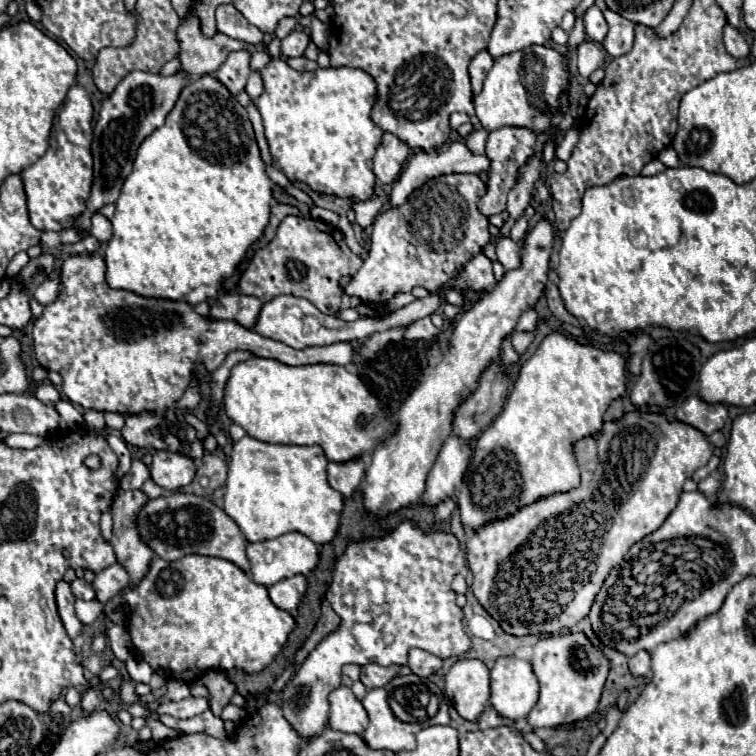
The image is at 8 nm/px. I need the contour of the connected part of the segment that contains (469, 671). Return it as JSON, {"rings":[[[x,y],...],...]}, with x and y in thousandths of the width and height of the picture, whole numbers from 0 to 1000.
{"rings":[[[604,873],[589,894],[589,918],[618,955],[631,955],[647,929],[647,886],[636,873]]]}

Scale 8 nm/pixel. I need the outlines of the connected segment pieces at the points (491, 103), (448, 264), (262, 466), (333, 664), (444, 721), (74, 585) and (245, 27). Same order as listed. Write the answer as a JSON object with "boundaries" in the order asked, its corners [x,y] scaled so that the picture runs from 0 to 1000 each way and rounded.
{"boundaries":[[[[702,61],[679,69],[676,74],[665,74],[665,79],[655,79],[652,90],[647,93],[639,108],[636,124],[626,132],[628,151],[644,175],[668,167],[684,167],[684,169],[700,169],[708,177],[718,177],[729,169],[729,156],[734,148],[747,151],[753,146],[750,116],[753,116],[753,90],[747,74],[729,61],[726,63]]],[[[591,230],[552,249],[528,275],[515,275],[496,288],[488,339],[464,373],[454,378],[459,392],[509,402],[528,386],[560,378],[575,386],[591,376],[602,357],[618,349],[649,317],[647,291],[634,283],[631,265],[642,254],[631,230]]],[[[321,577],[308,587],[295,675],[313,690],[327,717],[351,717],[380,704],[398,704],[417,720],[440,714],[454,656],[433,638],[433,606],[422,590],[353,587]]],[[[530,690],[517,706],[512,706],[509,712],[501,712],[501,714],[480,714],[480,717],[472,717],[472,720],[462,720],[456,733],[446,741],[443,746],[443,754],[440,754],[440,770],[435,772],[433,778],[433,794],[438,796],[440,807],[451,815],[451,828],[446,836],[438,836],[433,844],[427,844],[422,849],[422,854],[406,868],[406,873],[398,878],[398,884],[393,886],[393,892],[385,897],[385,902],[372,913],[372,939],[374,939],[374,947],[377,952],[388,960],[388,966],[401,976],[401,979],[411,979],[411,976],[419,976],[430,963],[433,963],[433,955],[435,955],[435,913],[443,913],[448,910],[454,902],[451,902],[451,886],[456,878],[475,878],[475,881],[485,881],[485,878],[501,878],[501,881],[517,881],[517,878],[525,878],[525,881],[536,881],[538,873],[538,862],[544,857],[557,857],[557,860],[565,860],[581,870],[607,870],[610,865],[620,862],[626,857],[626,849],[620,844],[620,839],[615,836],[612,831],[612,807],[602,799],[602,783],[597,780],[597,767],[602,759],[610,757],[610,751],[615,749],[615,733],[607,728],[607,717],[599,706],[589,706],[589,704],[573,704],[573,706],[562,706],[557,704],[546,690]]],[[[585,929],[578,944],[566,951],[566,959],[594,959],[595,947],[594,947],[594,933],[590,929]]],[[[102,765],[94,770],[94,780],[97,780],[97,788],[99,791],[107,791],[107,794],[126,794],[126,778],[112,770],[110,765]]],[[[290,5],[287,8],[287,40],[329,58],[345,58],[348,42],[329,32],[324,21],[308,5]]]]}

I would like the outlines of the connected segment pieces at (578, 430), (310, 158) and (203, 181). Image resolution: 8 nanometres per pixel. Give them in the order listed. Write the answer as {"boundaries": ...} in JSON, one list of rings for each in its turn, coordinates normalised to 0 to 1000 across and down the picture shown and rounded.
{"boundaries":[[[[742,439],[726,442],[710,466],[689,484],[665,545],[631,579],[623,608],[623,632],[612,632],[620,653],[604,653],[610,693],[618,701],[631,704],[652,688],[679,683],[684,675],[710,664],[713,659],[763,646],[766,616],[758,590],[769,579],[784,577],[798,566],[798,548],[803,545],[808,529],[819,526],[821,521],[827,521],[827,476],[821,468],[795,466],[784,458],[763,455],[758,447]]],[[[369,77],[358,79],[345,93],[345,103],[351,119],[340,135],[340,146],[348,156],[351,183],[356,188],[361,209],[366,212],[366,222],[380,235],[398,238],[417,254],[485,265],[493,257],[496,246],[491,217],[507,177],[507,172],[499,169],[491,159],[491,143],[496,135],[496,108],[491,106],[491,101],[472,90],[419,90],[417,95],[393,95]]],[[[271,98],[261,106],[255,106],[250,114],[242,116],[242,122],[239,122],[231,143],[224,148],[218,164],[189,185],[189,190],[184,193],[179,217],[176,217],[176,228],[163,241],[160,259],[152,270],[155,272],[152,286],[147,291],[149,294],[149,312],[139,328],[142,376],[152,384],[168,384],[168,386],[176,386],[176,389],[192,392],[192,394],[242,397],[250,405],[258,405],[258,402],[271,399],[276,394],[284,394],[292,384],[295,373],[308,365],[313,349],[321,344],[329,325],[348,312],[348,304],[356,294],[356,267],[358,267],[358,238],[351,230],[351,214],[343,206],[343,196],[340,196],[340,188],[335,180],[332,161],[327,156],[327,146],[279,98]]]]}

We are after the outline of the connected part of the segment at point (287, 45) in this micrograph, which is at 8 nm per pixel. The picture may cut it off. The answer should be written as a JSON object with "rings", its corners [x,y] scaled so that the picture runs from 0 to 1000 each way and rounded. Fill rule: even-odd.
{"rings":[[[385,42],[380,50],[372,53],[372,71],[377,77],[382,74],[401,74],[403,63],[409,58],[409,48],[403,42]]]}

